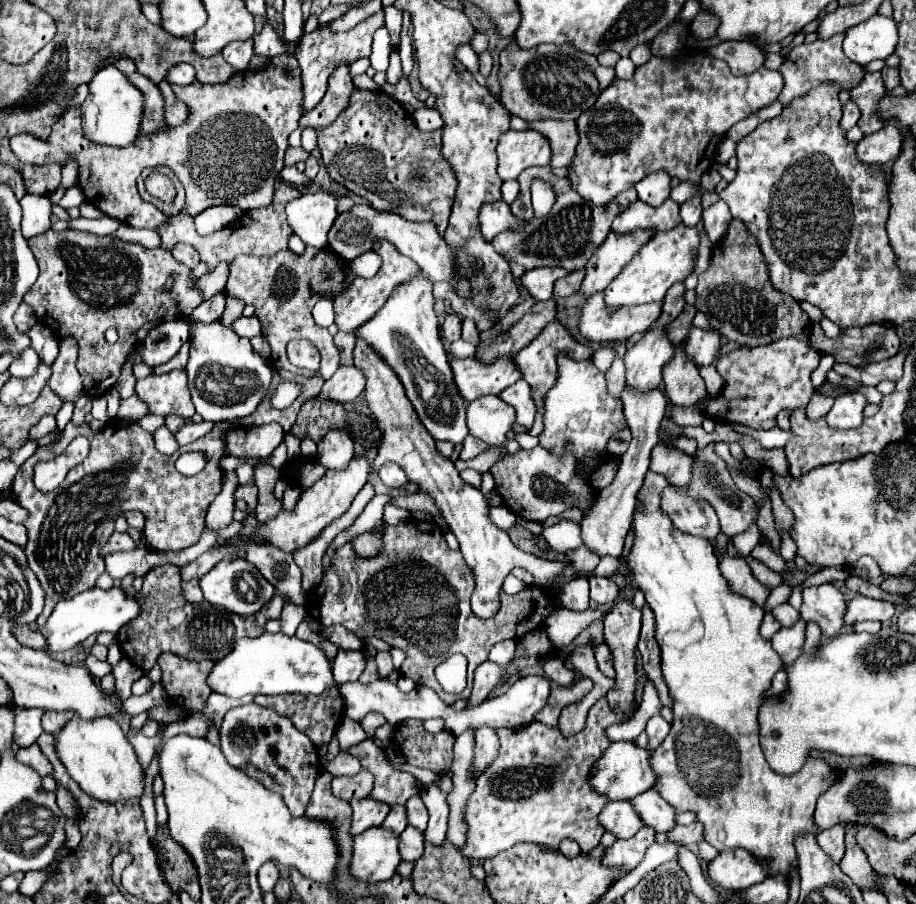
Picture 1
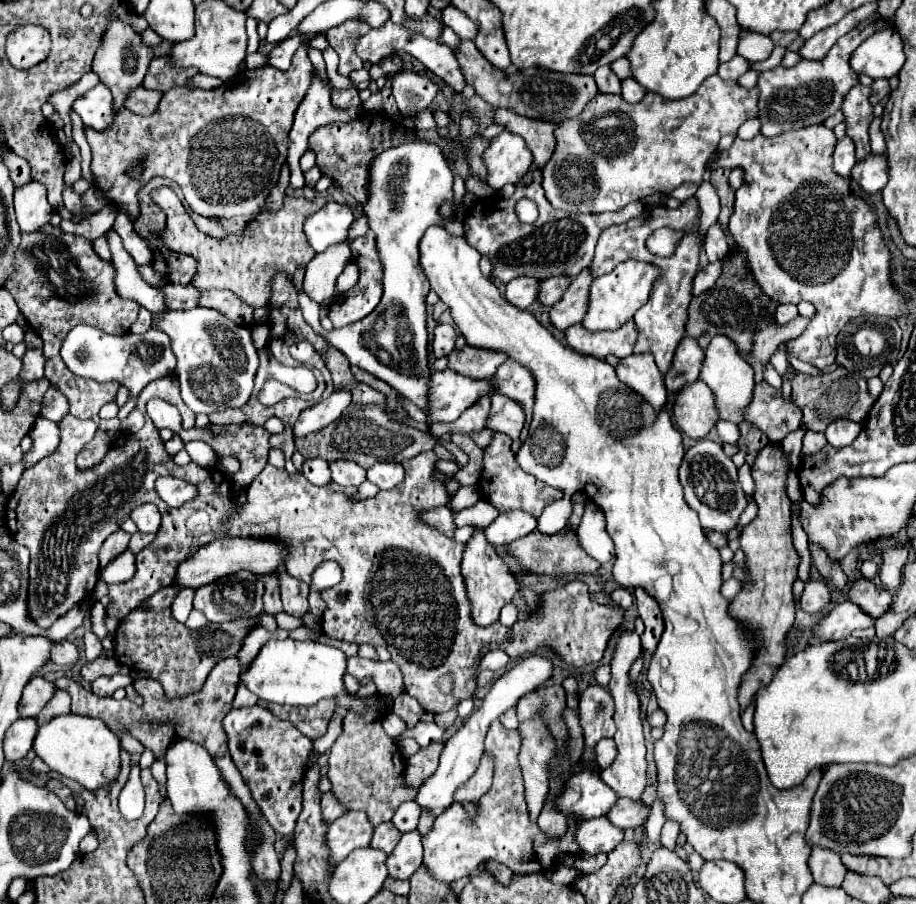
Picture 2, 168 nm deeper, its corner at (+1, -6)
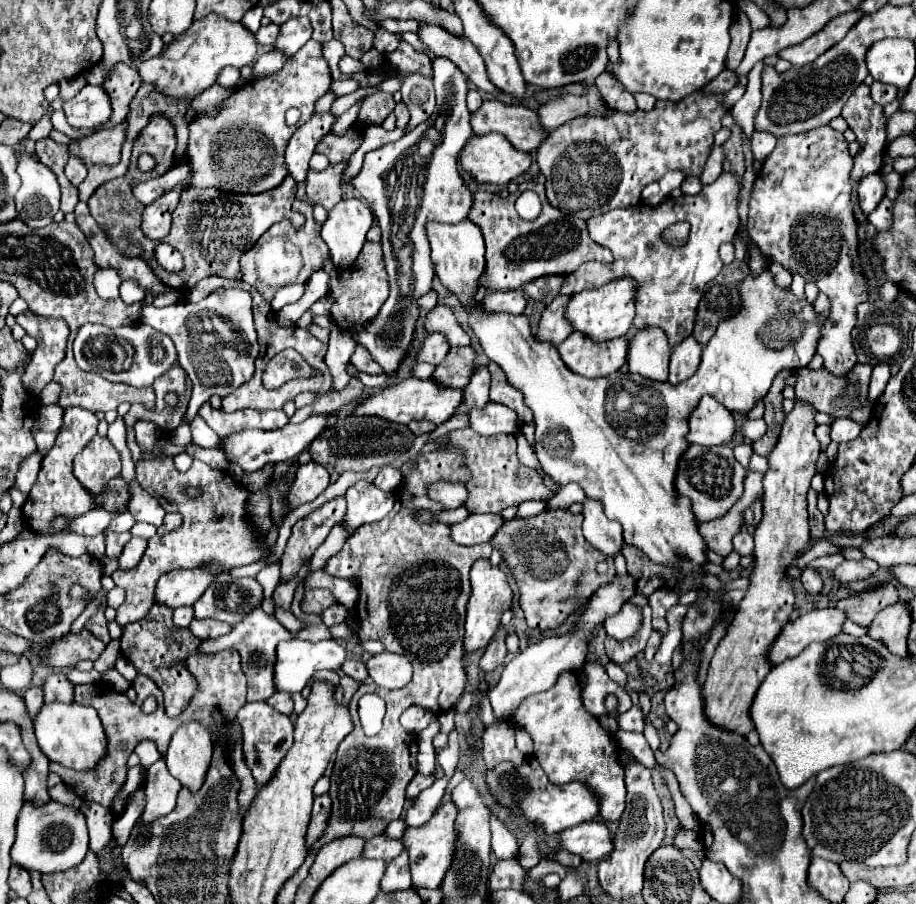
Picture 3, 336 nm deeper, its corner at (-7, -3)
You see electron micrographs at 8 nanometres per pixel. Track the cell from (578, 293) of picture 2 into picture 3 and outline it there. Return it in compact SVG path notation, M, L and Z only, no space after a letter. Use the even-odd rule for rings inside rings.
M558 295L542 313L540 323L538 323L538 331L536 331L536 339L540 341L548 341L552 345L560 345L570 333L572 327L568 325L568 321L564 319L564 309L568 305L570 297L562 297Z

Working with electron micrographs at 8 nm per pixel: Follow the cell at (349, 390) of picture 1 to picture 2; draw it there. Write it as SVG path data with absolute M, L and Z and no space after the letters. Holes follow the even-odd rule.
M334 390L326 400L316 402L314 406L300 412L300 418L294 426L296 436L306 436L310 432L322 430L330 422L334 422L352 402L350 390Z

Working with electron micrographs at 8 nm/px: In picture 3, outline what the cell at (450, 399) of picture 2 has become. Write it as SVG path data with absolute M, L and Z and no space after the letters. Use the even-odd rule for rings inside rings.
M408 377L408 379L402 379L394 387L386 387L382 391L376 391L374 395L362 399L356 405L356 409L352 411L352 415L374 415L374 417L390 419L392 423L402 423L402 425L406 425L410 421L426 419L426 421L432 421L434 425L440 425L454 415L454 411L460 403L462 403L462 391L460 389L440 387L432 379L420 381L416 377Z

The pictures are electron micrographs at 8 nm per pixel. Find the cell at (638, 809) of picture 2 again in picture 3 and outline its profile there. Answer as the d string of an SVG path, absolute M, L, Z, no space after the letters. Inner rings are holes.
M564 671L548 693L530 695L524 699L524 703L520 703L520 707L508 719L528 731L534 741L534 755L552 783L584 783L598 799L598 813L602 821L612 823L620 819L626 799L624 769L618 763L620 747L614 735L610 735L598 723L598 719L584 709L576 671Z

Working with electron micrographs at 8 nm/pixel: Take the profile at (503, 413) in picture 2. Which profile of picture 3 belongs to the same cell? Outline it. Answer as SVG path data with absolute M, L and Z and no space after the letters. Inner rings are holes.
M488 403L488 407L468 413L470 427L484 437L500 435L500 433L514 433L516 419L518 419L516 413L500 403Z

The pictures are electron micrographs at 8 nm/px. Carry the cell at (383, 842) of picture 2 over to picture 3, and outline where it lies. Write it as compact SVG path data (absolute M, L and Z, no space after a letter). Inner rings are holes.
M376 835L366 841L362 857L392 861L394 857L398 857L402 853L402 849L404 849L404 845L400 843L400 839L384 839L382 835Z

